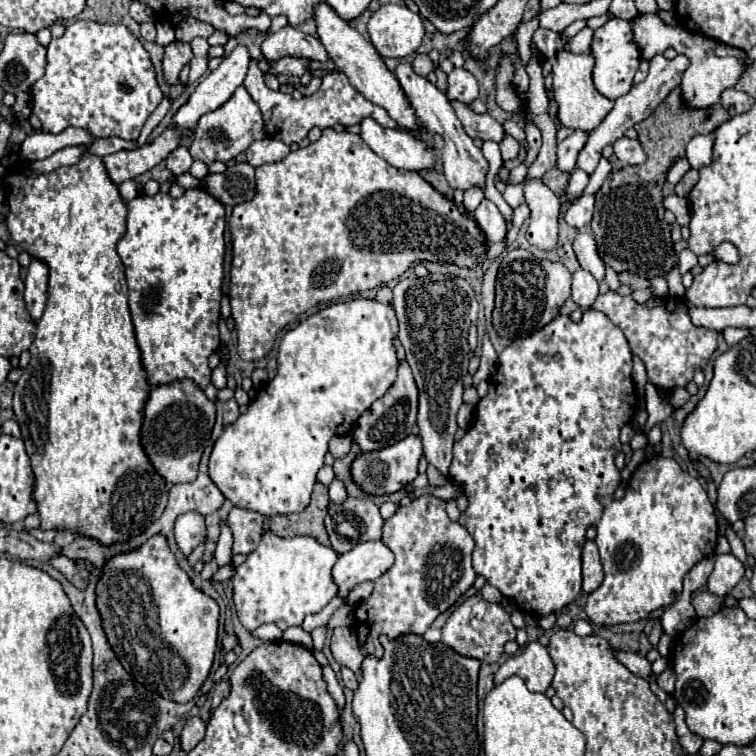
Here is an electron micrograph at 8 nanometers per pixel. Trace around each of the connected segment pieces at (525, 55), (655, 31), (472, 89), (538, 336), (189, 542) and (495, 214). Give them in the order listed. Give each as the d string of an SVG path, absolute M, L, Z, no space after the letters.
M531 19L531 21L527 21L527 23L521 23L519 29L517 29L517 41L519 41L517 53L519 53L521 61L523 61L523 65L527 65L527 61L529 61L529 53L531 53L531 51L529 51L529 45L531 45L531 37L533 37L533 33L535 33L537 27L539 27L537 21Z
M653 13L653 15L639 15L637 19L633 19L631 27L633 27L633 39L635 39L643 59L647 59L647 55L663 53L667 47L673 47L677 53L683 53L683 55L689 57L691 65L685 71L683 83L681 83L683 97L685 97L689 107L707 109L711 105L717 105L721 101L721 93L725 89L733 87L739 81L739 77L743 75L745 67L747 67L745 65L747 53L743 49L737 49L737 47L725 45L721 41L709 39L709 37L705 37L701 33L691 33L691 31L681 29L681 27L665 25L657 17L657 13Z
M453 69L449 73L449 89L447 89L449 99L459 99L469 105L473 99L477 99L477 95L479 95L477 79L469 71Z
M589 309L583 313L583 319L579 323L573 323L567 315L555 317L549 325L545 325L541 331L533 333L527 339L513 341L501 355L499 355L499 367L495 371L495 379L489 379L489 393L485 399L477 405L477 417L471 429L465 433L463 439L455 441L453 445L453 461L449 465L449 477L463 487L465 497L469 499L467 511L461 513L459 523L473 535L475 539L475 551L473 551L473 569L483 575L493 587L497 587L503 597L511 599L523 613L535 613L537 617L545 617L551 613L561 613L563 607L573 603L577 595L581 593L581 549L585 543L585 531L587 527L595 525L601 519L601 513L607 503L613 501L613 493L617 485L621 483L621 473L615 467L615 455L621 451L619 431L623 425L631 423L637 397L635 387L631 381L631 349L625 341L625 335L621 329L617 329L601 311Z
M197 511L183 513L175 521L175 541L177 547L185 557L191 555L191 551L205 541L205 517Z
M483 199L483 203L475 209L473 217L475 217L477 227L485 233L485 245L487 245L487 247L491 247L493 243L497 243L497 241L501 241L501 239L505 237L505 233L507 233L507 223L505 223L505 219L501 217L499 209L497 209L491 201Z

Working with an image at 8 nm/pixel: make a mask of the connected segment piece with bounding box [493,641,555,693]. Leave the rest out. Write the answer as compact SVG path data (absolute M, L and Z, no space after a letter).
M533 641L527 647L523 647L519 653L511 655L495 673L493 681L495 685L499 685L501 681L505 681L511 675L519 675L529 691L535 693L545 693L547 687L553 681L553 673L555 673L555 665L547 653L547 649Z

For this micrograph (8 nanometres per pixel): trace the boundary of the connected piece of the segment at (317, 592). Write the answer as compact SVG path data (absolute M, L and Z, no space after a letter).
M265 531L259 547L233 575L233 603L243 627L253 631L263 623L275 623L285 631L291 625L301 625L305 615L319 613L337 595L337 585L331 579L335 561L337 553L313 537L283 539Z

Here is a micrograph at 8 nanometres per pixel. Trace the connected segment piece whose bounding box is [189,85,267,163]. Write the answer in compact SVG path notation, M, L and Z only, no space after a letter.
M241 85L241 87L237 87L237 91L231 95L231 99L225 105L221 105L213 113L207 113L205 117L201 117L199 125L193 131L193 141L191 141L189 151L191 151L191 157L195 157L203 163L213 163L213 161L227 163L233 157L237 157L239 153L243 153L253 141L263 139L265 135L267 135L267 131L265 131L265 123L261 117L261 109L253 101L249 91Z

